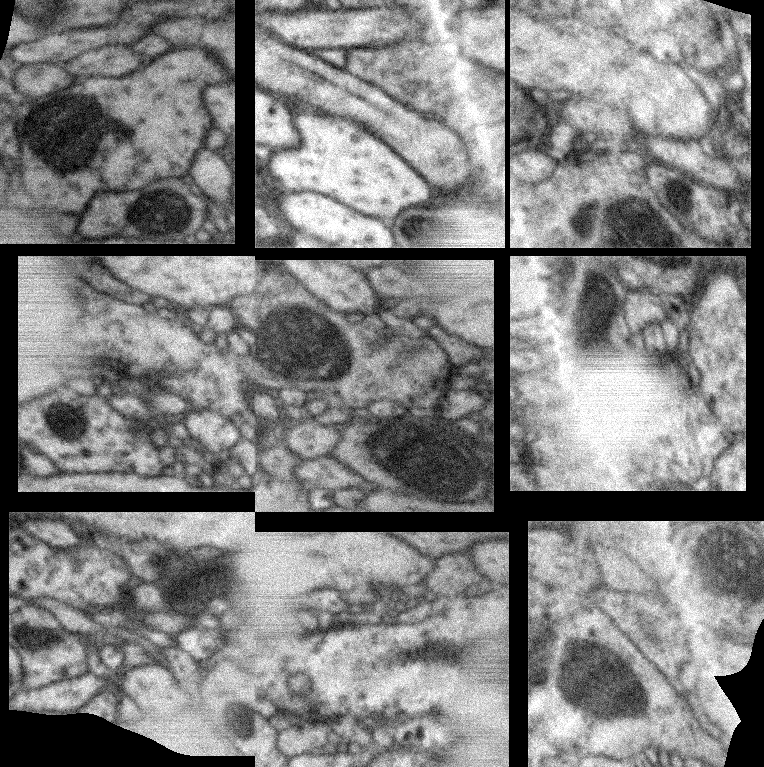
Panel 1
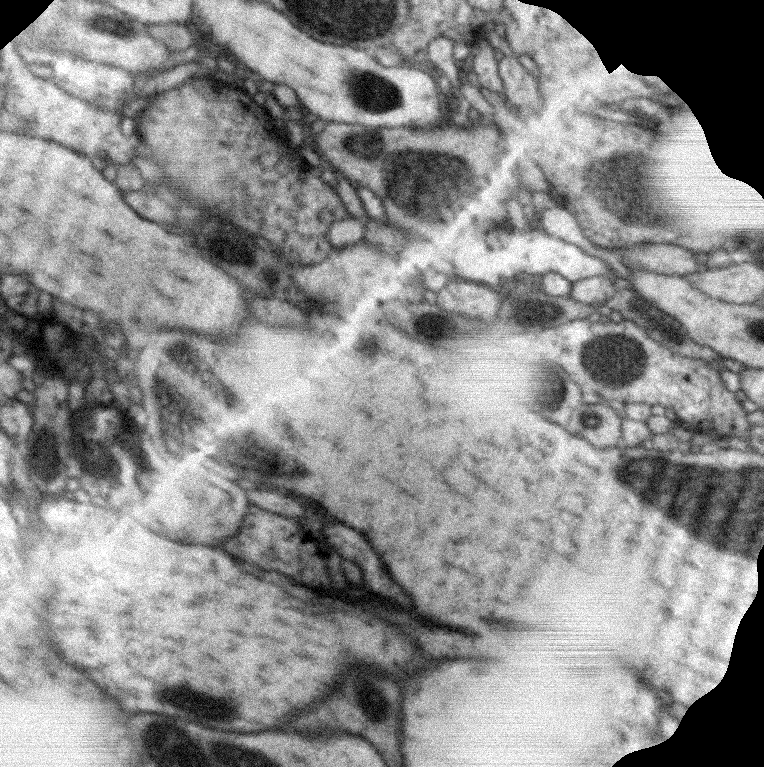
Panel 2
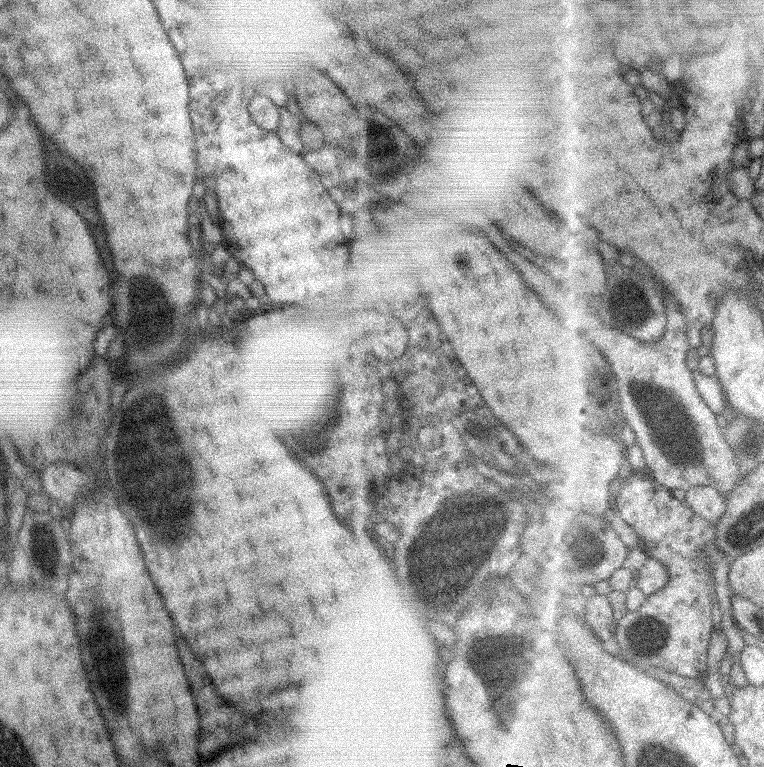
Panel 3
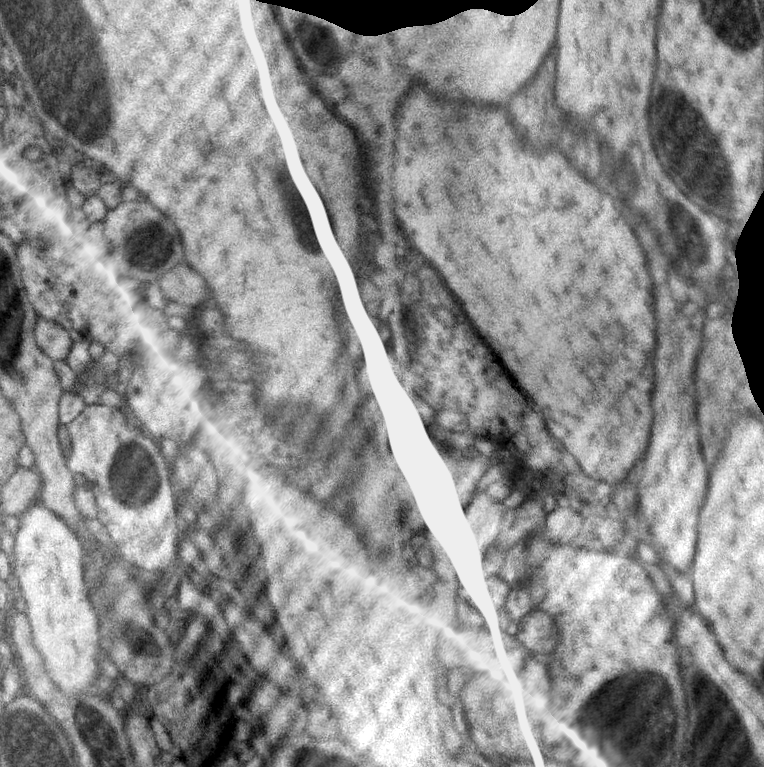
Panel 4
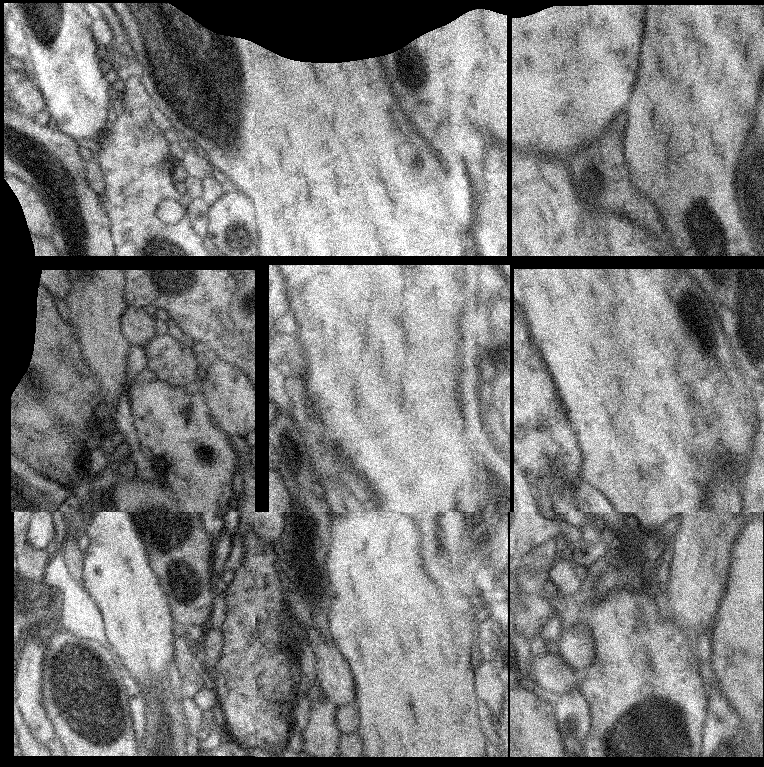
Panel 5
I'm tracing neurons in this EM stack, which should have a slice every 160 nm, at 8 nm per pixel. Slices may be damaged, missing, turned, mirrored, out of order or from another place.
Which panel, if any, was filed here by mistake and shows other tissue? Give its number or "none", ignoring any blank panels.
1

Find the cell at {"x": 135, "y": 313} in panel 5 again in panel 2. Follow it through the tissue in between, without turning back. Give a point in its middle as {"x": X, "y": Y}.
{"x": 596, "y": 289}

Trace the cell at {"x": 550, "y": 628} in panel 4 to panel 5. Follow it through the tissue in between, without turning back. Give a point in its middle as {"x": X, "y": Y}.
{"x": 579, "y": 646}

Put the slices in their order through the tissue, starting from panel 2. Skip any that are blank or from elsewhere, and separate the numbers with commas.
2, 5, 4, 3

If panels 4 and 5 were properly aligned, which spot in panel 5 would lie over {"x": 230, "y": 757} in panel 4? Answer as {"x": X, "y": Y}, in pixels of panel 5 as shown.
{"x": 265, "y": 720}

